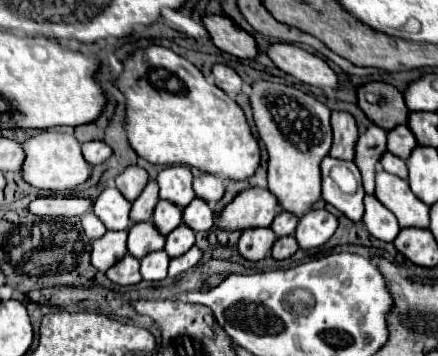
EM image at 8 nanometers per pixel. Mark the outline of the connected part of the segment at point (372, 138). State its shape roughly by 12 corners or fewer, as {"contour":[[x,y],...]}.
{"contour":[[368,127],[356,145],[362,185],[374,193],[376,165],[386,151],[386,131]]}

